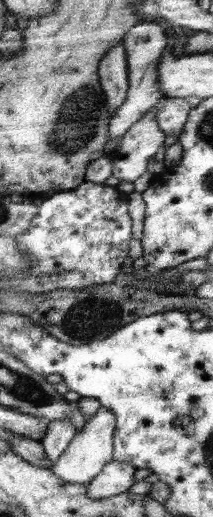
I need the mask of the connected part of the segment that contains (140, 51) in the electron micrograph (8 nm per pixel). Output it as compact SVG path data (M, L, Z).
M139 21L126 34L123 48L126 48L127 61L129 61L129 94L126 96L126 103L115 112L109 123L110 139L117 139L127 133L127 130L149 113L156 104L163 98L163 91L159 87L158 80L159 63L167 52L169 38L165 30L157 23Z

